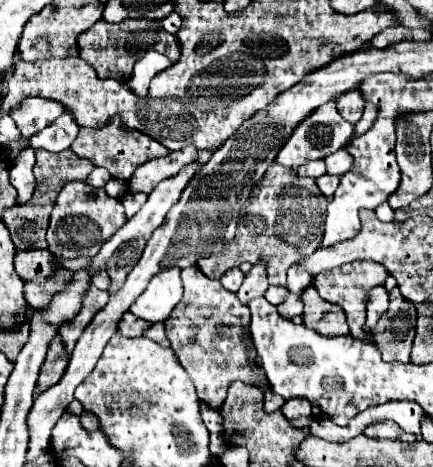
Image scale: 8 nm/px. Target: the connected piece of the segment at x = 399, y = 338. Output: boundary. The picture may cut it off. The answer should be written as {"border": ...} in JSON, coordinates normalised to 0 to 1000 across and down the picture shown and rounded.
{"border":[[[917,617],[903,621],[903,660],[894,664],[894,672],[880,677],[880,685],[871,690],[866,702],[843,702],[843,711],[852,711],[852,719],[866,728],[880,767],[889,775],[945,775],[945,754],[949,754],[949,737],[958,724],[958,655],[940,642],[931,642],[931,634],[921,630]]]}

